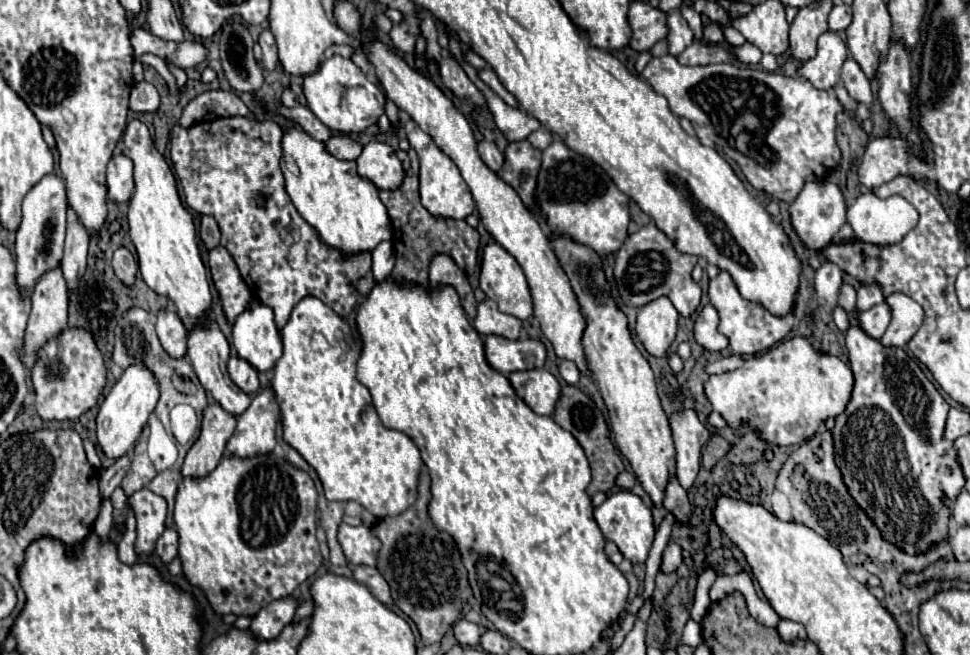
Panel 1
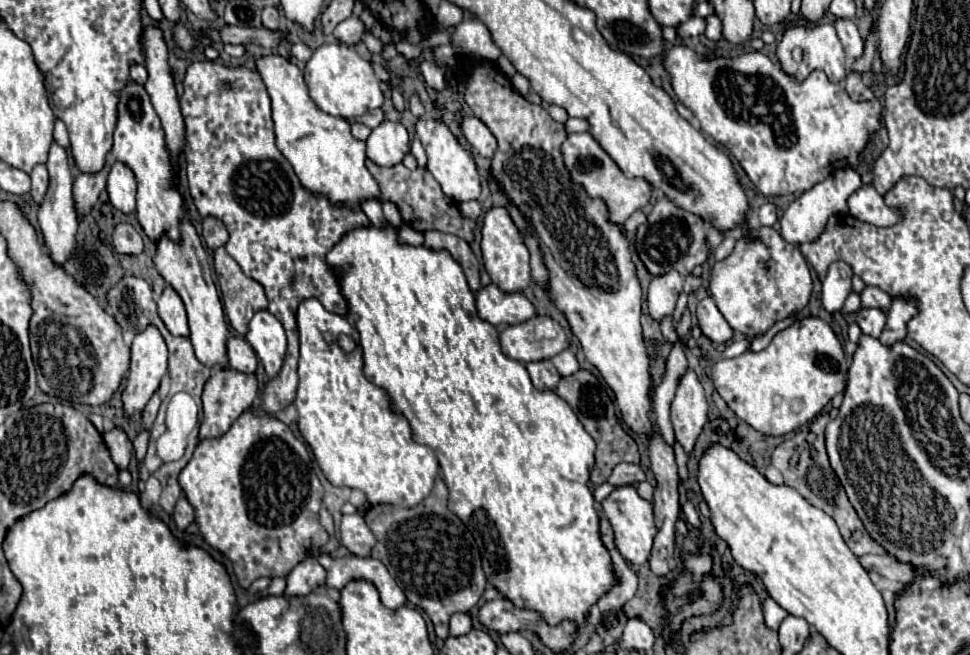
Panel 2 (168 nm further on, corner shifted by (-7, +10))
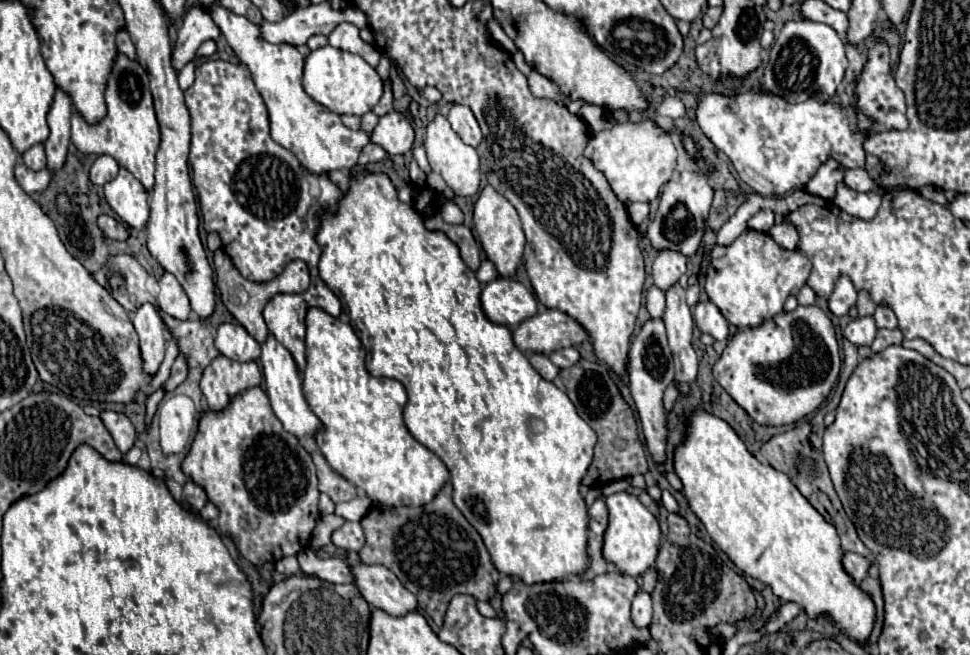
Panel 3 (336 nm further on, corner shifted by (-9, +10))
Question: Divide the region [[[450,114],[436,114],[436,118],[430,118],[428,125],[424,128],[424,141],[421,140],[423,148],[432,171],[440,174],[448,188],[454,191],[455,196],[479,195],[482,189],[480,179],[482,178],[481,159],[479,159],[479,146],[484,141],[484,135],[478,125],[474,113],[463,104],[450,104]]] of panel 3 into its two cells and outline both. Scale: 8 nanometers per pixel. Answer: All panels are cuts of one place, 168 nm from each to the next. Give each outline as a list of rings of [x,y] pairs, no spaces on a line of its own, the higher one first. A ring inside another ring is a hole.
[[[450,104],[452,108],[450,114],[446,112],[446,117],[452,125],[452,130],[460,136],[468,146],[472,146],[474,149],[479,149],[479,146],[484,141],[484,135],[478,125],[474,113],[468,108],[468,106],[463,106],[463,104]]]
[[[436,114],[436,118],[430,118],[428,125],[424,128],[424,141],[421,140],[423,148],[432,171],[440,174],[448,188],[454,191],[455,196],[475,196],[479,195],[482,189],[480,179],[482,178],[481,159],[479,151],[468,146],[460,136],[452,130],[452,125],[446,114]]]

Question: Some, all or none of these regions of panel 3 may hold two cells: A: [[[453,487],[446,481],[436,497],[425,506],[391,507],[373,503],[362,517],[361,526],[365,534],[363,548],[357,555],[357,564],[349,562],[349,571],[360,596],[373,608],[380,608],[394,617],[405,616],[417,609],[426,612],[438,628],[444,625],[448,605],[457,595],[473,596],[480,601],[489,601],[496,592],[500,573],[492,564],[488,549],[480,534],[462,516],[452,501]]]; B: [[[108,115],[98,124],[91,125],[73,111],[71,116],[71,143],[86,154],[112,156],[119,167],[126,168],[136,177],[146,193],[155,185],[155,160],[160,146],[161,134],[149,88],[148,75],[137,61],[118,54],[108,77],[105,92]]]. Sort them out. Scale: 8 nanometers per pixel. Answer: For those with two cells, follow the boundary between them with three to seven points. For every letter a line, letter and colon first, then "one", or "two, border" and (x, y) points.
A: two, border (358, 560), (360, 559), (365, 563), (385, 565), (415, 598), (417, 608)
B: one

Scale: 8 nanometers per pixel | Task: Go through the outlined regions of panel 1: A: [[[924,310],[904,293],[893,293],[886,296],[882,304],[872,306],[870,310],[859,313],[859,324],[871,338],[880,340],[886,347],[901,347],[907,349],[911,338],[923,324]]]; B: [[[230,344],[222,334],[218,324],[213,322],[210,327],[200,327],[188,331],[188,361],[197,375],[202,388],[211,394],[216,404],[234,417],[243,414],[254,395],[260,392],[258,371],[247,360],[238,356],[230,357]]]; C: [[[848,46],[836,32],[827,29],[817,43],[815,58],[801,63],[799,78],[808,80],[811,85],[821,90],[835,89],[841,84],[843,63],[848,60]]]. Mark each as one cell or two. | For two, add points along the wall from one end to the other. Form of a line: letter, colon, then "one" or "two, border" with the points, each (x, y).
A: two, border (884, 302), (890, 307), (891, 316), (880, 339)
B: two, border (229, 356), (227, 360), (228, 376), (238, 387), (252, 396)
C: one

